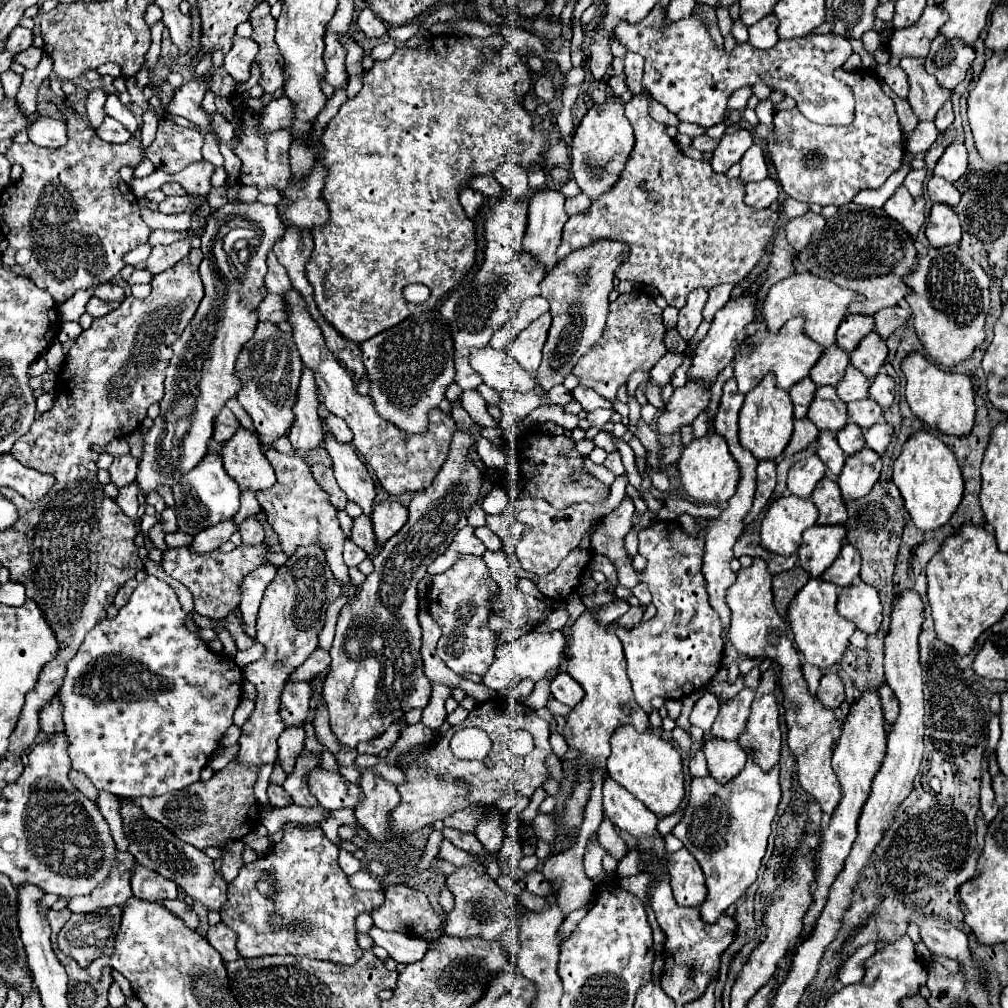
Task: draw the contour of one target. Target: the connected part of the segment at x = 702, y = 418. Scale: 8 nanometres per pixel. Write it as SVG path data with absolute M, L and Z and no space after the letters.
M700 413L692 423L694 438L700 438L708 432L708 414Z

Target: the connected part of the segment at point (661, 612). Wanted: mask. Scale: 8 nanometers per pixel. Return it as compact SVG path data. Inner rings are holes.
M653 521L647 529L639 531L639 555L647 559L647 569L639 573L641 581L647 583L651 595L653 595L653 605L657 607L657 615L645 625L635 625L631 629L615 627L609 625L611 633L615 633L625 651L627 659L627 673L633 683L635 699L639 707L651 715L651 699L653 697L663 697L663 699L681 699L687 697L689 693L697 689L705 689L713 675L721 667L721 619L715 613L715 609L709 605L709 595L705 589L705 577L701 573L701 563L703 563L703 533L699 539L689 537L677 523L669 521Z

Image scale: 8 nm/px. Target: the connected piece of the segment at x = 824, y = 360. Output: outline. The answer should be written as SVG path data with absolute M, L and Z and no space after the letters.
M831 345L831 347L823 349L819 361L809 371L809 377L817 385L833 385L835 387L843 379L847 365L849 365L849 355L843 349L839 349L837 345Z

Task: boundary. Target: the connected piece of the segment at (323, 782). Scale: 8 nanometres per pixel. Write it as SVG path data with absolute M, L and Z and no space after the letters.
M325 767L311 769L311 773L307 773L307 785L311 795L325 809L355 807L355 801L359 801L359 787L343 779L339 773L327 771Z

